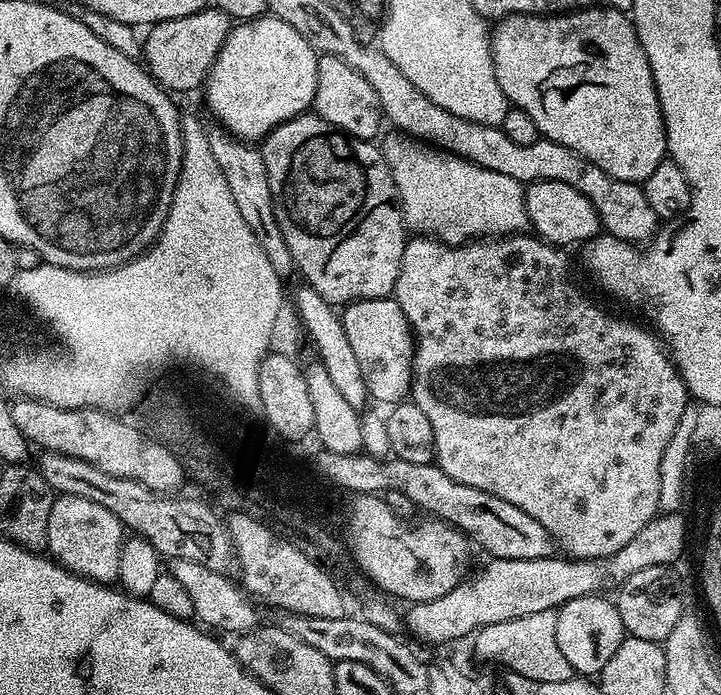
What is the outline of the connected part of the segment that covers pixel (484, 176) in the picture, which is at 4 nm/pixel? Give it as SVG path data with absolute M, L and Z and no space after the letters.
M392 134L396 136L385 135L383 137L384 144L382 143L382 151L384 153L384 161L388 163L388 169L392 171L392 180L396 184L396 194L398 197L398 203L400 205L401 213L404 217L404 223L409 229L413 228L413 233L427 234L429 237L435 238L443 242L443 244L451 244L453 246L457 244L467 244L470 240L477 238L499 238L501 236L510 236L513 234L520 234L529 227L528 215L526 214L526 202L524 201L524 189L525 185L519 184L514 178L509 178L507 174L498 174L498 170L486 170L482 166L477 164L471 164L468 160L464 160L460 156L454 156L451 154L445 154L440 150L430 150L427 152L424 148L415 148L415 143L406 142L405 137L400 134Z

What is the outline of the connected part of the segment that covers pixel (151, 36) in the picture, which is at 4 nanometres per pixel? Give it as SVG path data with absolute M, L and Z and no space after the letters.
M211 6L186 18L158 22L147 29L148 37L143 37L143 63L152 79L169 93L192 92L196 87L197 91L207 81L218 50L226 42L229 27L227 14Z

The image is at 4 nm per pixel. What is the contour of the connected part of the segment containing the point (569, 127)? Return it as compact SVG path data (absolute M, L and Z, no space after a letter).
M573 10L563 14L505 16L503 20L495 25L496 32L494 28L490 36L492 64L496 68L494 78L498 80L498 86L502 88L502 94L506 94L509 105L526 110L526 114L530 114L534 126L538 126L543 139L558 142L558 146L566 146L566 150L574 150L574 154L582 154L582 158L594 162L594 166L598 166L598 170L606 170L606 174L610 174L610 178L618 178L622 182L643 185L644 180L650 178L650 173L666 158L668 150L658 90L654 82L654 74L646 66L644 48L636 39L635 27L630 26L629 21L622 18L621 13L615 10L600 11Z

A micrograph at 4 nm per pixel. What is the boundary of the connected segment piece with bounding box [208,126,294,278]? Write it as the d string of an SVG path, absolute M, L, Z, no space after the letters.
M219 126L208 128L208 141L210 151L218 161L222 175L226 177L226 186L230 186L234 203L238 205L242 219L246 222L246 226L250 226L254 238L258 238L258 246L262 246L270 266L274 266L274 270L282 278L293 275L294 265L290 246L286 246L286 238L282 238L282 230L278 230L278 218L274 218L274 202L270 194L270 182L266 178L266 162L262 158L259 147L230 135L226 128Z

